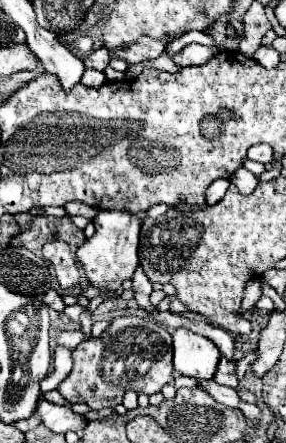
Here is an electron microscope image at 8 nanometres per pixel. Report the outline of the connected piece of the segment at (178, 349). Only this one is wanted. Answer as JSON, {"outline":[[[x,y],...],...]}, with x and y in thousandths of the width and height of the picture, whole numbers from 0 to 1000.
{"outline":[[[647,738],[612,743],[605,752],[605,824],[612,837],[682,851],[738,856],[766,819],[766,788],[724,761],[703,761]]]}

